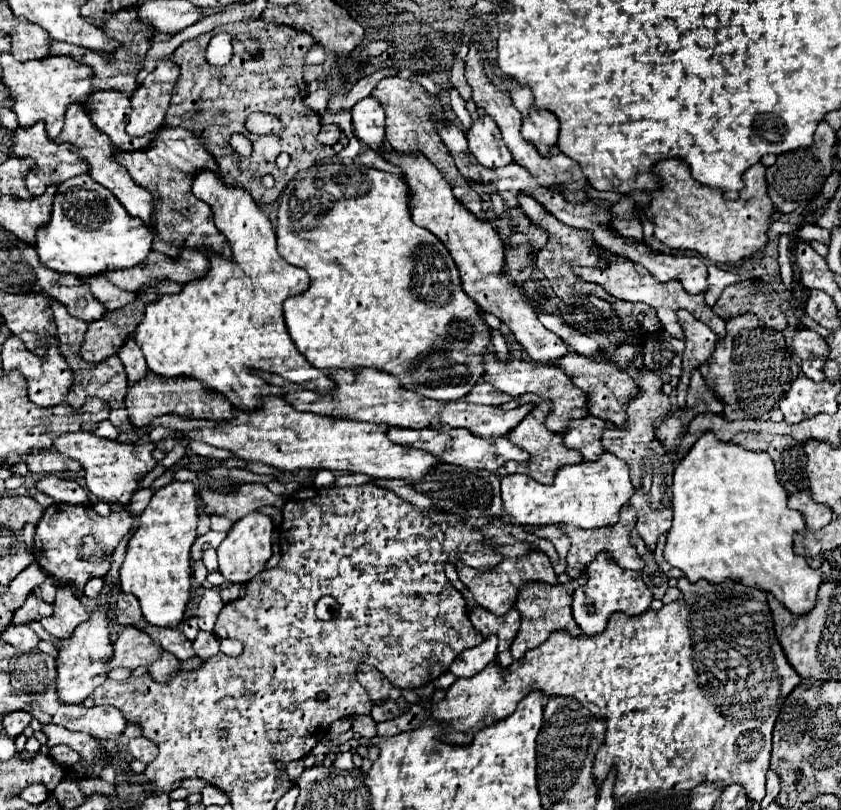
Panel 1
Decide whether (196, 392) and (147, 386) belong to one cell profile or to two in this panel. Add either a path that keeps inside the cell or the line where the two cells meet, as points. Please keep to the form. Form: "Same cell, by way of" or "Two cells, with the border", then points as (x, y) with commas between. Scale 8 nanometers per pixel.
Same cell, by way of (172, 388)

